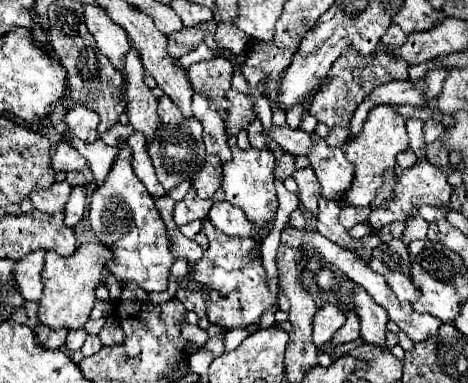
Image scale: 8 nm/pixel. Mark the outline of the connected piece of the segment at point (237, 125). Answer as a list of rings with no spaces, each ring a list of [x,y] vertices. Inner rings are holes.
[[[260,83],[258,87],[252,87],[252,97],[248,95],[242,95],[238,91],[226,91],[226,99],[232,103],[226,111],[224,111],[224,125],[226,125],[226,133],[228,135],[238,135],[238,131],[246,129],[254,119],[256,119],[256,113],[252,109],[252,101],[256,97],[262,97],[264,85]]]

